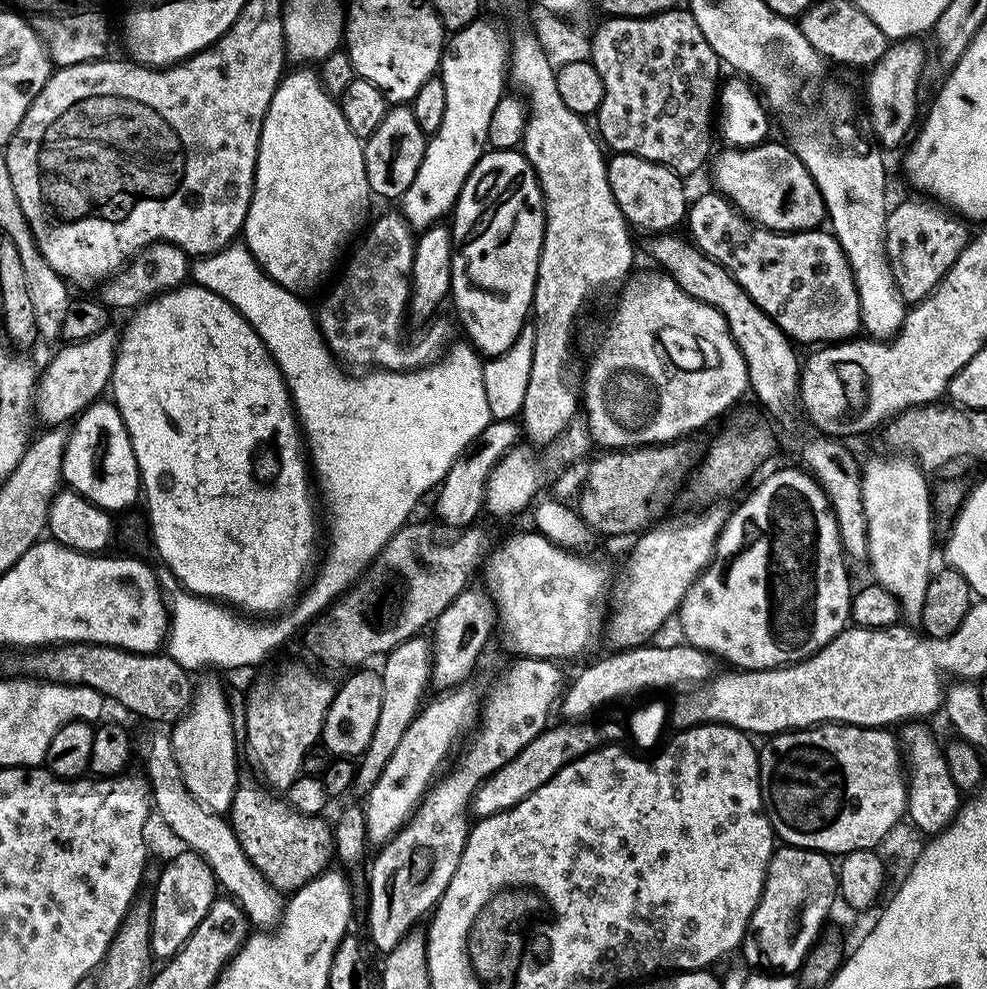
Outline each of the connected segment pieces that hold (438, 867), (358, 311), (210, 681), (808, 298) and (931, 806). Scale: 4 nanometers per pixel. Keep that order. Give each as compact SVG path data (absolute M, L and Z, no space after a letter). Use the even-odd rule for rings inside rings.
M517 657L516 662L497 682L482 704L482 715L478 720L478 731L472 745L464 752L464 757L456 764L453 772L445 771L431 785L420 801L416 811L408 822L390 841L379 849L376 861L372 864L372 877L368 880L368 934L372 944L386 954L402 942L407 932L413 931L420 919L423 921L435 909L442 898L446 886L450 886L450 878L454 878L454 870L458 870L458 862L462 858L462 850L468 841L470 831L470 805L477 788L488 776L508 764L523 748L528 746L549 725L550 712L555 709L563 697L566 687L566 676L560 672L553 659Z
M396 210L374 220L367 225L366 231L359 237L360 245L356 249L355 247L351 249L352 257L349 258L340 281L333 286L332 293L321 302L320 312L318 308L320 332L333 356L345 365L361 364L359 367L364 370L375 366L377 369L393 372L423 368L424 365L440 359L442 353L449 347L453 339L452 328L448 324L432 322L425 327L429 328L421 336L414 337L409 344L404 341L404 316L406 317L408 312L408 295L412 292L412 263L416 249L414 230Z
M212 676L205 680L197 679L191 704L184 715L171 725L170 737L174 758L177 759L178 768L190 794L210 811L227 813L232 807L236 792L232 779L236 776L238 745L234 740L225 685L220 685Z
M711 191L691 201L687 235L702 255L721 264L736 279L789 340L800 346L816 346L821 342L844 342L861 331L856 279L831 231L771 232L743 216L727 196Z
M922 722L903 725L900 741L906 763L908 781L907 817L923 835L933 836L950 824L959 812L962 794L954 786L946 766L943 747L939 745L931 730Z

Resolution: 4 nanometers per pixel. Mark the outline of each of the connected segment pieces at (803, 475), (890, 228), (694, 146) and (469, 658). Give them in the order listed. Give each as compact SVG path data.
M800 466L798 468L780 468L777 472L770 473L733 512L730 512L724 521L723 528L720 529L720 535L716 538L714 555L709 560L707 568L701 571L700 576L686 590L686 596L678 611L680 628L684 631L685 638L688 639L685 641L691 647L698 648L713 657L721 656L722 659L729 660L732 663L729 665L740 670L780 668L784 665L796 664L822 650L839 632L849 627L854 584L848 581L847 563L849 564L849 561L840 544L840 531L836 525L836 516L832 513L832 502L824 493L820 481Z
M931 198L916 199L920 200L904 200L897 208L895 205L888 213L884 231L888 264L900 287L900 295L908 302L926 299L940 285L940 279L954 266L970 239L969 225L957 213Z
M684 6L666 9L653 16L608 16L602 20L596 33L590 36L592 65L598 74L602 74L604 87L600 108L594 113L594 128L599 139L607 147L609 144L613 153L634 154L658 162L682 178L689 178L704 163L705 167L713 155L714 113L722 84L722 61L714 54L714 46L706 42L706 34L702 34L698 22L694 22L694 14Z
M467 588L443 610L434 623L436 633L430 636L431 645L431 687L436 690L451 690L463 685L471 674L472 667L480 660L488 635L496 626L495 603L483 590Z

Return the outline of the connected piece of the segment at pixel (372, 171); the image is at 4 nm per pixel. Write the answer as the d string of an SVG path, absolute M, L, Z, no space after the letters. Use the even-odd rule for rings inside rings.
M408 104L389 107L388 112L378 125L378 130L363 141L364 165L368 179L368 191L373 197L385 196L392 202L399 201L406 190L410 190L410 182L414 182L414 174L418 174L418 166L422 166L422 158L426 154L428 136L418 126L418 118Z

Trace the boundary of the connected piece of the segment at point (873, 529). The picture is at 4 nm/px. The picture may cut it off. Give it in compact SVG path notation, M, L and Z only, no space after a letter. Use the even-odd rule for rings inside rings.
M892 454L896 456L880 456L878 458L872 458L868 462L864 462L862 466L862 484L861 484L861 496L863 498L863 513L866 514L867 520L867 563L870 562L870 568L872 570L873 581L883 586L900 604L901 617L909 625L917 625L921 621L922 612L924 608L924 600L926 598L927 588L930 584L930 579L933 575L934 569L932 569L932 548L934 546L934 528L932 526L932 512L934 513L934 502L932 499L932 488L928 486L925 474L922 467L917 462L906 454Z

